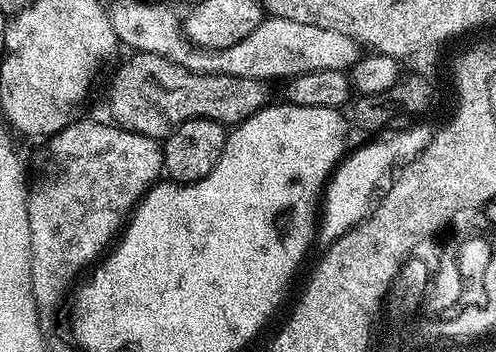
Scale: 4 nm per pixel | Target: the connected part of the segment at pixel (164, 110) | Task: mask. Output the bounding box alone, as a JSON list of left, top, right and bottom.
[111,54,268,140]

